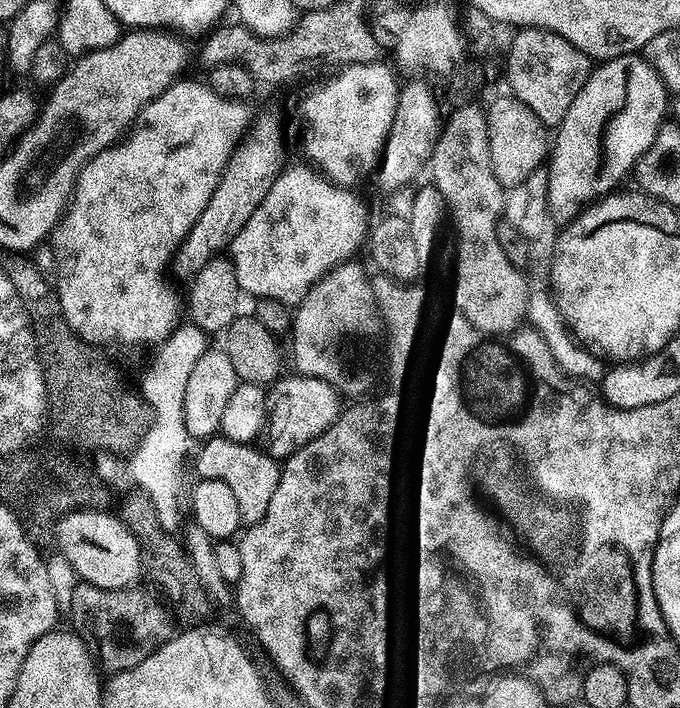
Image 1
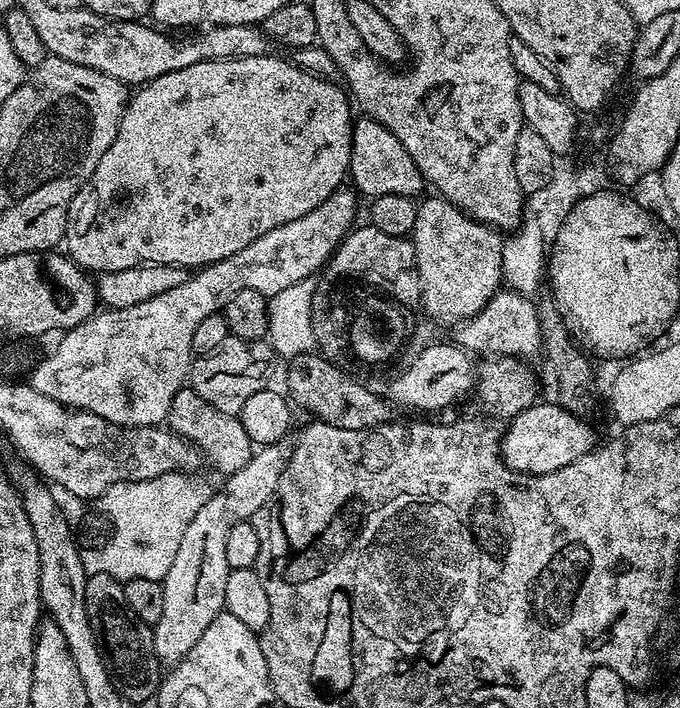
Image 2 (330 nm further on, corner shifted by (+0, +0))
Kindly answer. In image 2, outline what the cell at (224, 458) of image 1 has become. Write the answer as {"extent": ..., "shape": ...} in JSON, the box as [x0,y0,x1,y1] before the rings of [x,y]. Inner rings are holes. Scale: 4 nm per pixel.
{"extent":[166,386,254,477],"shape":[[[191,386],[180,388],[178,394],[174,394],[166,424],[189,444],[199,448],[201,457],[207,463],[209,460],[218,471],[224,472],[225,477],[232,476],[242,470],[246,462],[250,462],[254,445],[243,428],[242,420],[222,414],[222,410],[214,410],[214,406],[210,406],[210,402],[206,402],[206,398],[202,398]]]}

